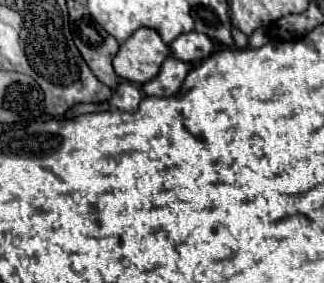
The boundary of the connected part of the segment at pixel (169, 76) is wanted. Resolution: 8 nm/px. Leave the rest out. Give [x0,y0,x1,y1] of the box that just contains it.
[142,58,192,98]

